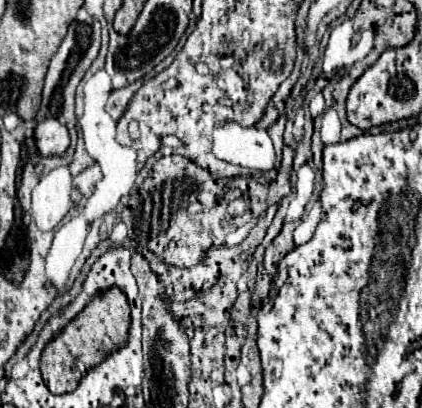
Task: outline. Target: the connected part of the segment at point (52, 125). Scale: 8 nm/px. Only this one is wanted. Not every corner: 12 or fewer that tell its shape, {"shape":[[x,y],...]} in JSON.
{"shape":[[57,119],[35,127],[35,141],[43,157],[63,157],[69,131]]}

